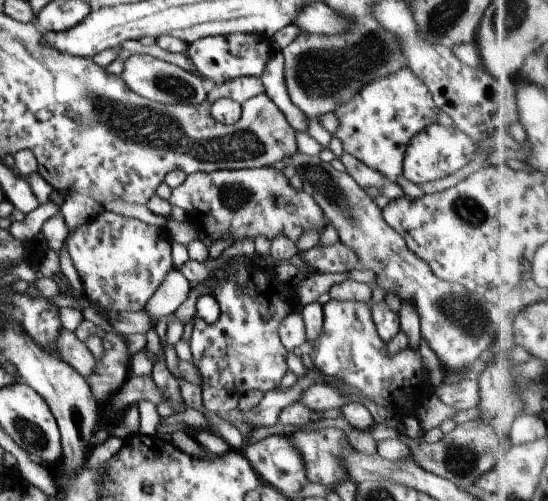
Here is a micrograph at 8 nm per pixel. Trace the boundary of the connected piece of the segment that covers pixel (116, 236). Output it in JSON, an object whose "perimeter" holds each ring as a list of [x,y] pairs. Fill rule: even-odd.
{"perimeter":[[[104,211],[94,216],[90,221],[84,223],[75,229],[71,234],[68,233],[65,239],[65,246],[67,247],[67,254],[71,259],[72,265],[77,271],[80,278],[82,295],[87,299],[90,305],[93,305],[98,310],[102,311],[114,311],[114,312],[139,312],[143,309],[144,302],[156,291],[158,285],[164,276],[174,268],[172,260],[170,260],[170,237],[168,230],[165,228],[157,228],[153,225],[146,224],[138,219],[129,218],[127,216],[121,216],[120,214],[114,214],[112,212]]]}

